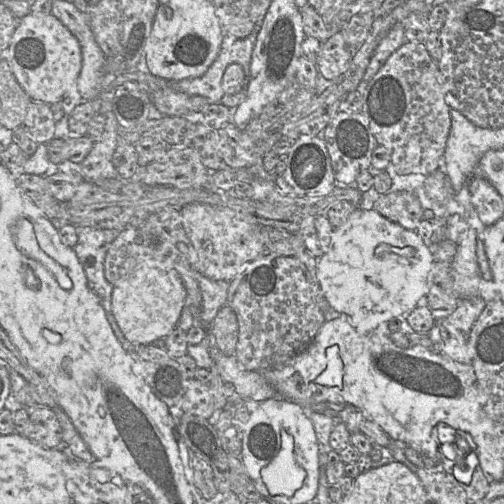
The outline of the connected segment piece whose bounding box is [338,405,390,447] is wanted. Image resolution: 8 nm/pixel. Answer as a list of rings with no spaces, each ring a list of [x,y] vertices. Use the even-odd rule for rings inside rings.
[[[346,405],[339,413],[338,421],[345,424],[350,433],[366,435],[373,445],[387,447],[389,436],[366,413],[354,405]]]

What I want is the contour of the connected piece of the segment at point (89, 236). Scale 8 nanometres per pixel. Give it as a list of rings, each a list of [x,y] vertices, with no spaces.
[[[77,228],[78,241],[73,247],[85,271],[88,283],[99,286],[104,291],[102,306],[106,312],[107,320],[116,336],[122,341],[127,340],[116,323],[111,307],[113,285],[104,275],[104,260],[107,250],[119,234],[117,229]]]

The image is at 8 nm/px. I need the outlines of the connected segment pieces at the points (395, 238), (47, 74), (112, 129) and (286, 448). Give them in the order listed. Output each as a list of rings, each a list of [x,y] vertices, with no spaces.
[[[362,201],[350,215],[348,220],[341,226],[334,228],[331,244],[328,251],[323,254],[317,261],[317,278],[331,310],[336,312],[345,312],[349,316],[339,317],[338,319],[351,320],[353,329],[359,329],[364,333],[374,332],[378,327],[380,334],[390,335],[388,332],[388,322],[393,318],[399,317],[401,314],[412,311],[421,297],[426,297],[430,288],[430,272],[435,259],[430,245],[427,245],[417,235],[415,231],[403,228],[399,224],[387,219],[379,212],[370,207],[370,201]]]
[[[29,13],[17,22],[6,50],[6,60],[28,97],[50,105],[64,101],[71,86],[77,85],[82,52],[77,38],[54,15]]]
[[[113,111],[105,113],[106,124],[98,141],[81,163],[63,160],[57,165],[58,172],[82,175],[84,180],[115,179],[118,173],[112,157],[118,146],[118,123]]]
[[[281,430],[281,446],[277,455],[260,471],[260,476],[271,495],[292,496],[305,478],[305,470],[295,461],[294,439]]]

